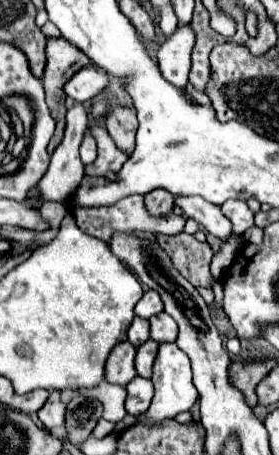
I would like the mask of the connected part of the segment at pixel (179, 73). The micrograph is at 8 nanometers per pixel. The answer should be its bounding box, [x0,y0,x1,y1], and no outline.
[157,25,193,93]

